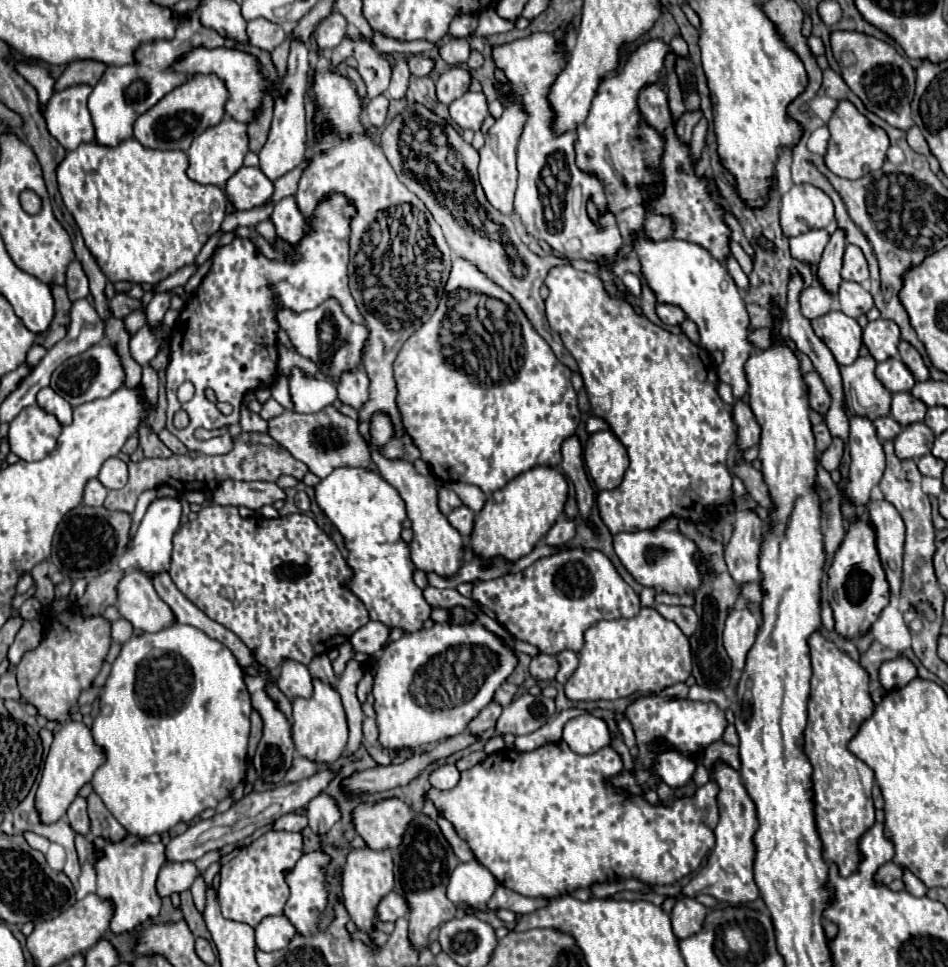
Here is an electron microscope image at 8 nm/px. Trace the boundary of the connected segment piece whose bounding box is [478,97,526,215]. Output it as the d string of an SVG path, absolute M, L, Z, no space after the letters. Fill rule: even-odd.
M510 97L504 103L504 115L490 127L490 131L486 133L486 143L480 149L480 167L478 167L480 185L486 193L488 203L502 215L510 215L514 211L514 191L516 191L516 177L518 177L516 143L522 133L522 121L526 121L526 115L522 113L522 109L518 109L514 97Z

